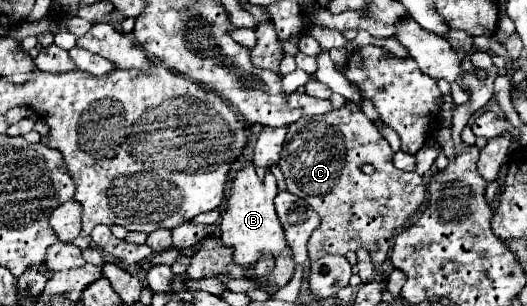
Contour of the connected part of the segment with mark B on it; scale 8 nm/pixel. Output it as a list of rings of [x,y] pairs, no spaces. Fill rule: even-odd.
[[[246,162],[244,168],[236,172],[236,176],[230,180],[230,184],[232,188],[228,192],[226,208],[220,218],[220,238],[226,246],[234,248],[234,262],[240,266],[252,266],[262,254],[272,254],[276,258],[272,276],[260,284],[264,290],[268,290],[270,286],[282,288],[292,278],[294,262],[292,262],[290,248],[286,246],[282,224],[274,210],[274,196],[278,192],[276,178],[272,176],[272,172],[266,172],[264,178],[258,178],[254,166]]]

